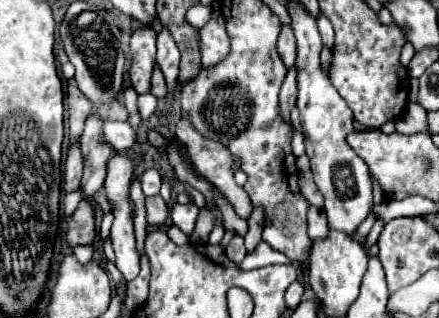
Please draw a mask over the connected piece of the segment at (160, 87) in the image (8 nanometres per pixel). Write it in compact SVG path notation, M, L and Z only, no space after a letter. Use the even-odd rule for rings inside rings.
M154 64L152 78L150 78L150 86L152 86L152 90L156 92L158 100L162 102L162 100L164 100L164 94L166 94L166 82L164 82L164 76L162 76L162 70L160 70L158 64Z

